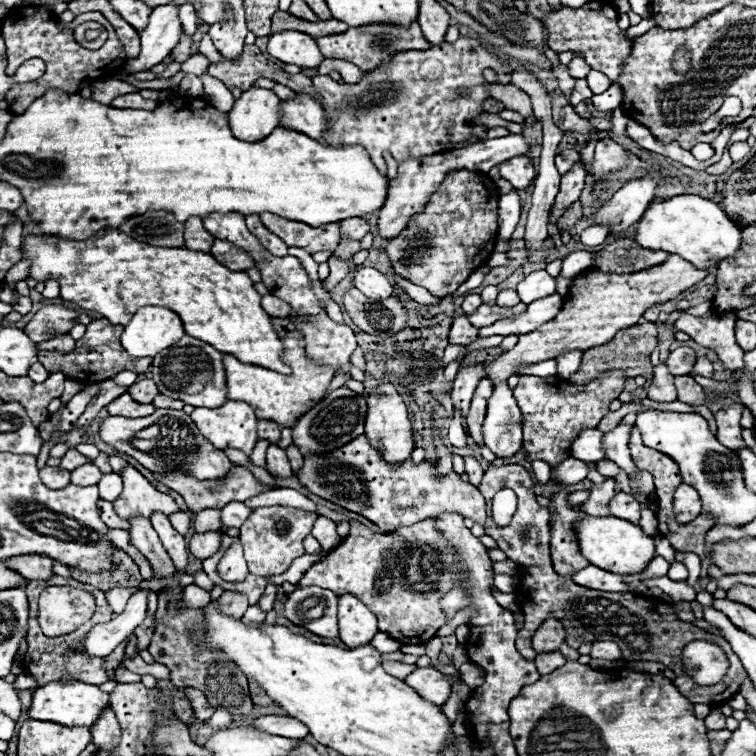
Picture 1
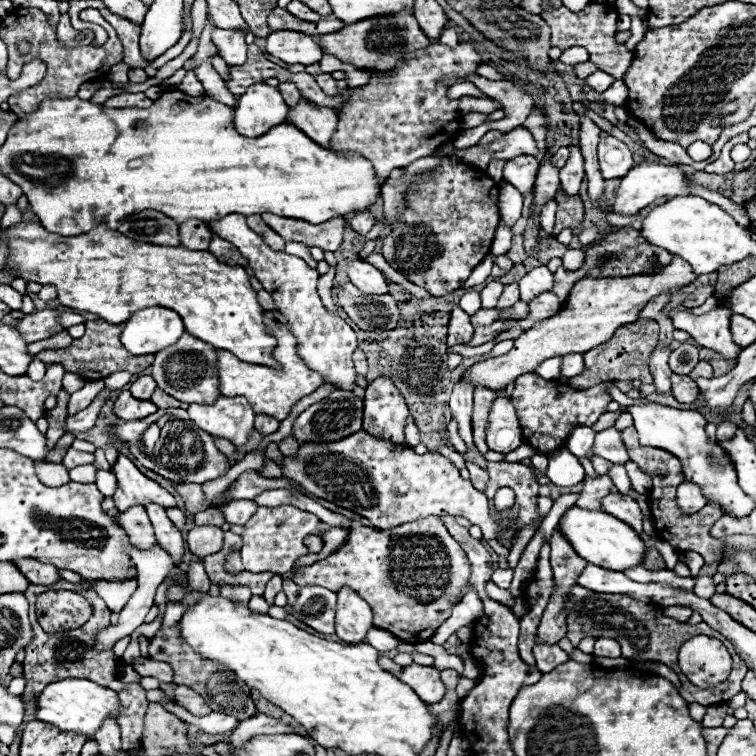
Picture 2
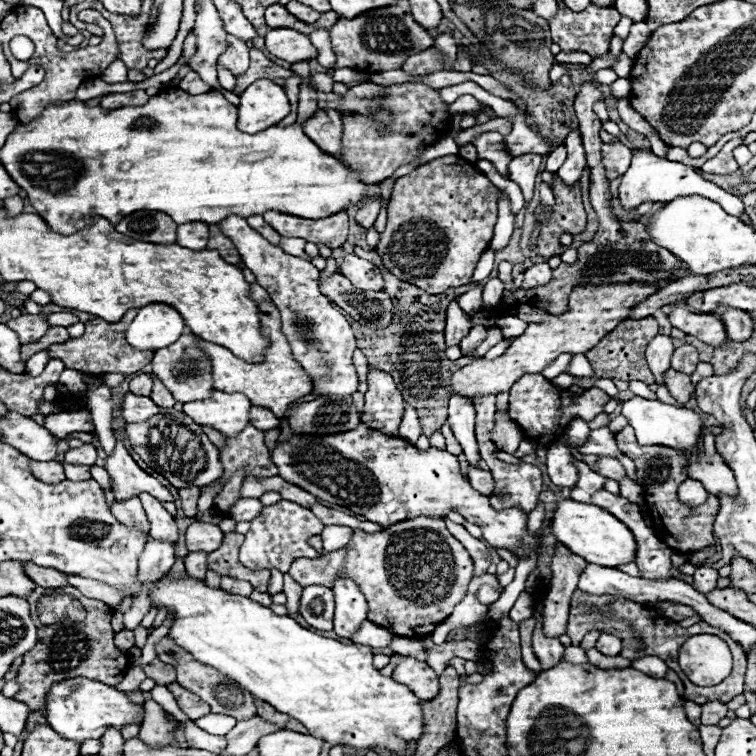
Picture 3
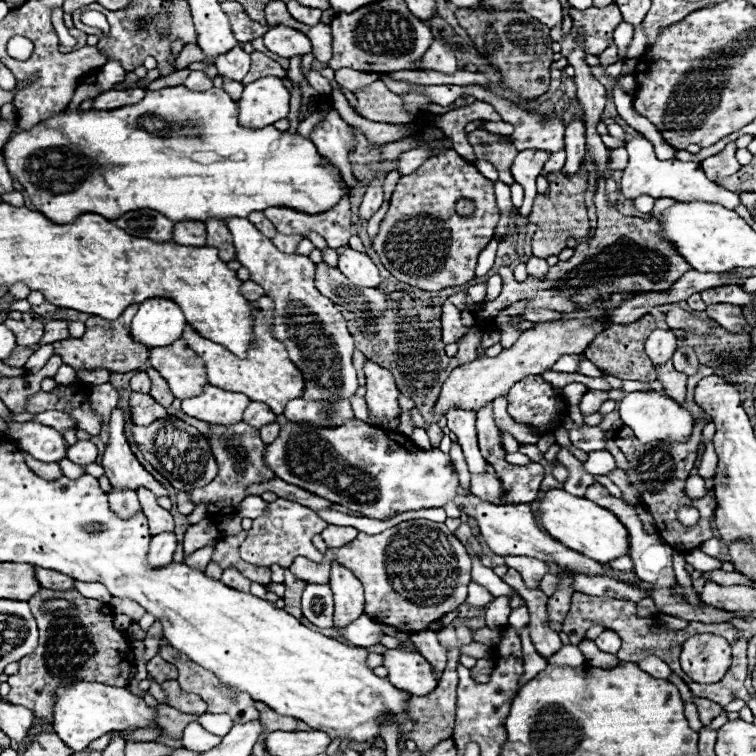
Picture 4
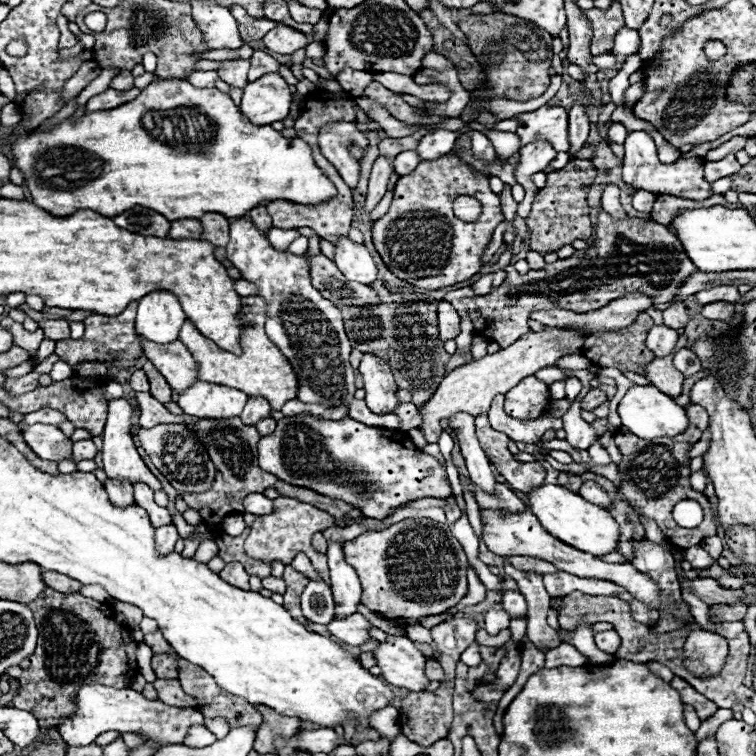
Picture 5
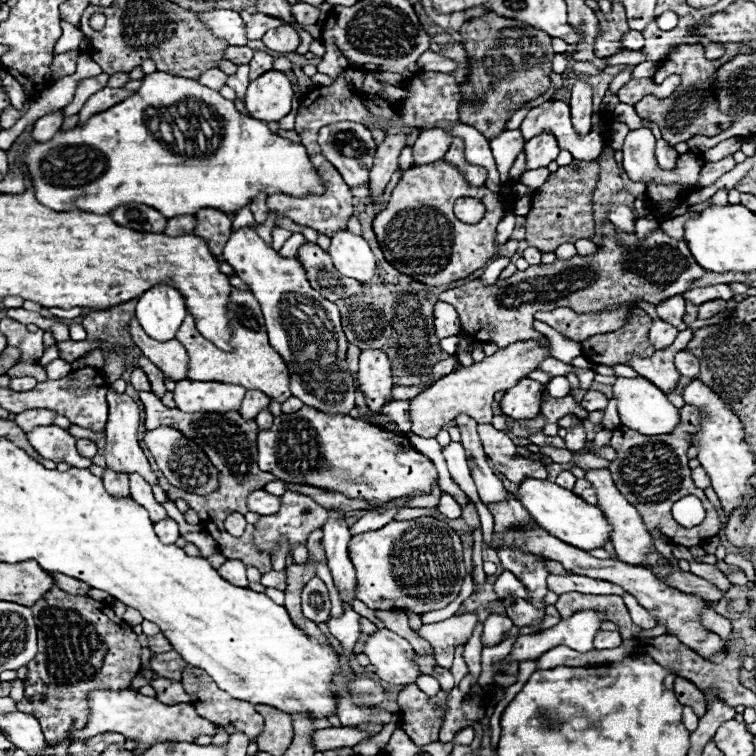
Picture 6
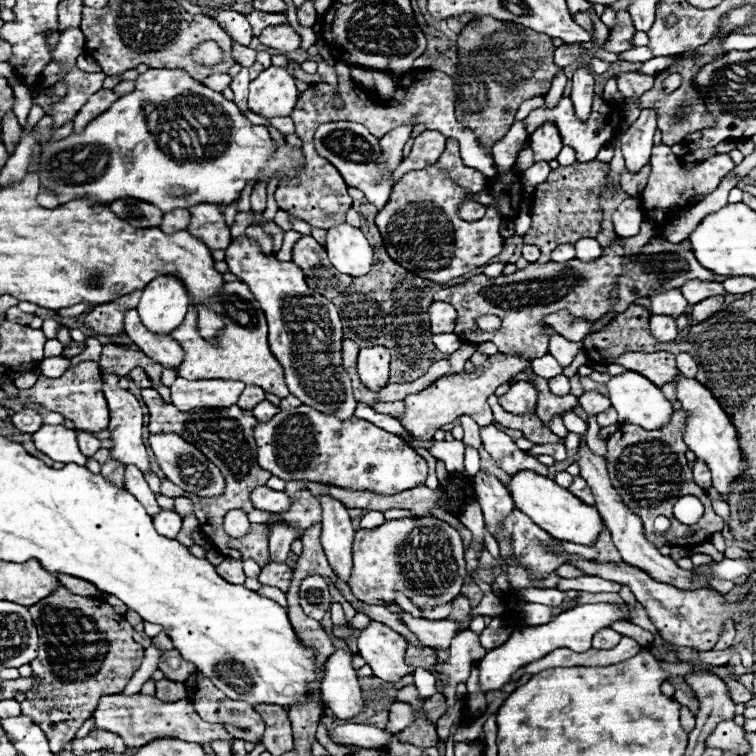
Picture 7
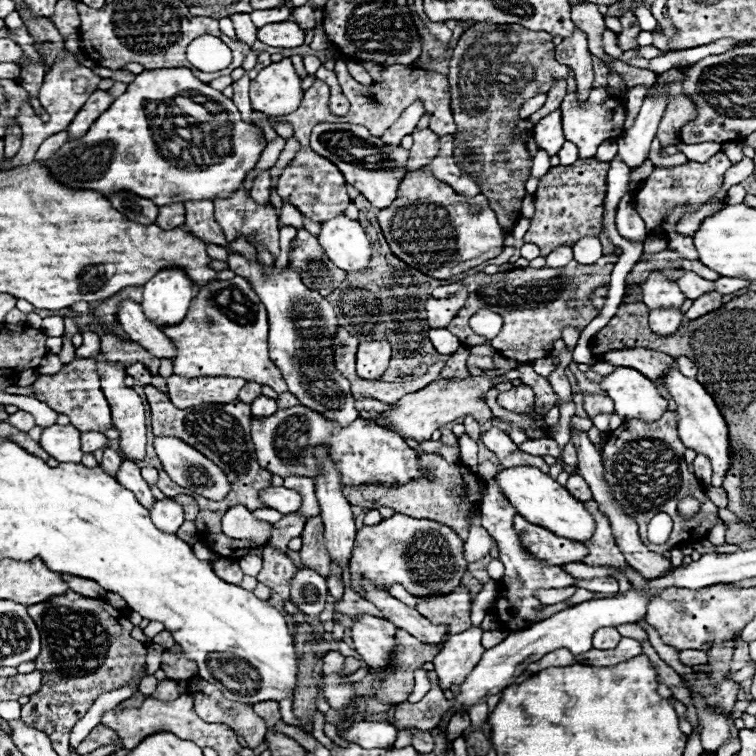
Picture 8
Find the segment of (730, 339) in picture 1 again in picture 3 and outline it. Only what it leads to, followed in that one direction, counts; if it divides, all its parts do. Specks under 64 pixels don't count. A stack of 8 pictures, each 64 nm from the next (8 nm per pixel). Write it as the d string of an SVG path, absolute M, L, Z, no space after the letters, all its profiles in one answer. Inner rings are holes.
M676 308L668 318L670 318L670 324L674 328L678 328L686 334L692 334L706 344L722 346L726 340L724 324L714 314L694 314L694 312L688 312L684 308Z

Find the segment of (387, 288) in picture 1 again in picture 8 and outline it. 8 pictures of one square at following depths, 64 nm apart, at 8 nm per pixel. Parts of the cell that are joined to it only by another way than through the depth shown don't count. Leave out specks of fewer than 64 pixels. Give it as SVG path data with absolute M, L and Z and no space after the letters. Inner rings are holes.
M344 214L320 224L318 234L328 258L342 270L364 270L370 260L370 242L358 220L350 220Z

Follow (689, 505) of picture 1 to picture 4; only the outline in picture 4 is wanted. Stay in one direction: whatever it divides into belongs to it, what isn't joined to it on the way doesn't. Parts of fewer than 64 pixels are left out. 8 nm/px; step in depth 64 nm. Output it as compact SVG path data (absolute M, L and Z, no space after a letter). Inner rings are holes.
M690 476L686 480L686 494L690 498L702 498L706 494L706 488L704 488L704 478L700 476Z

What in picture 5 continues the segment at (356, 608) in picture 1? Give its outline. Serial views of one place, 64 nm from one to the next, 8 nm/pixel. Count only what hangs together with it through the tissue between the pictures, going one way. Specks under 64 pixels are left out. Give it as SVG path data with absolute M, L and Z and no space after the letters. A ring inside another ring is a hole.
M328 542L326 552L332 578L332 594L336 602L336 618L346 618L354 614L362 594L356 570L352 570L352 566L348 566L348 562L344 560L342 548L344 548L342 542Z

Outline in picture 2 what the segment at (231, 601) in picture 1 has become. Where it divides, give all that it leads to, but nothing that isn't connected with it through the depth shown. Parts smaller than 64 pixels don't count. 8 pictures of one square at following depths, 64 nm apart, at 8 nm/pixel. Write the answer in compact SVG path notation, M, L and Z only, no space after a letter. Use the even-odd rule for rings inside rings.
M222 586L220 594L232 602L242 602L242 604L246 604L252 596L248 586Z

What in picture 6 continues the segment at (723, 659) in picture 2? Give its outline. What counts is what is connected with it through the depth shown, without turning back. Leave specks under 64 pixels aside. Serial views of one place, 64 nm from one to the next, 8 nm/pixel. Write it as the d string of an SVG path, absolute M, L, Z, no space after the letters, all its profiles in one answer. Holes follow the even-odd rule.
M536 526L534 530L532 528L530 530L528 528L522 528L522 530L516 530L516 532L510 532L510 534L504 536L504 540L500 540L500 538L494 536L494 546L496 548L508 546L508 548L518 548L518 550L530 550L532 554L538 554L538 556L544 556L544 558L550 558L550 560L560 562L572 574L580 574L580 576L590 576L590 578L596 578L596 580L614 582L618 586L622 586L626 592L630 592L656 618L656 622L666 628L666 634L672 634L672 636L680 638L682 644L686 644L688 648L696 650L696 653L702 658L707 660L710 656L724 650L720 649L720 645L718 645L718 635L702 626L702 616L700 614L702 614L702 610L712 608L712 604L710 602L704 602L696 594L684 594L684 592L680 592L676 588L666 586L648 568L624 564L620 560L598 560L598 558L586 554L580 548L574 548L574 546L568 546L568 544L560 542L558 538L550 536L540 526Z

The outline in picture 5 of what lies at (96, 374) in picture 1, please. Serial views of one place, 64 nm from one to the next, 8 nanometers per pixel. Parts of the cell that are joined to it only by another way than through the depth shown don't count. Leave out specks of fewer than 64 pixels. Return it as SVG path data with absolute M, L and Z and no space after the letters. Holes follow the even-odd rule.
M130 302L120 314L116 316L104 316L104 314L90 314L84 324L86 324L86 334L82 340L60 340L56 342L56 354L60 360L68 364L78 364L78 362L88 362L88 360L100 360L108 362L110 366L116 368L130 368L134 366L134 360L142 356L142 346L138 336L134 334L134 318L136 318L136 306L138 302Z

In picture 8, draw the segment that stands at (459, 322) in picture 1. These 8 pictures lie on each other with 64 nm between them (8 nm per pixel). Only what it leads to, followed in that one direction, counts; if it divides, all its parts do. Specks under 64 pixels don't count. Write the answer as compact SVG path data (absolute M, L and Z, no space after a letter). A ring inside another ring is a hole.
M462 288L450 298L428 298L424 304L424 310L428 312L428 324L432 328L446 328L448 322L458 314L464 300L468 298L468 290Z

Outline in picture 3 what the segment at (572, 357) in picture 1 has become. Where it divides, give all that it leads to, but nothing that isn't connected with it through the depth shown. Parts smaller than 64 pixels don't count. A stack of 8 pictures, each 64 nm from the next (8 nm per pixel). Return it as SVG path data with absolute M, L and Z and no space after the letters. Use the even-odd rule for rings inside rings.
M576 354L570 362L570 368L568 368L568 374L572 376L580 376L580 378L588 378L588 376L594 376L594 370L590 366L590 362L586 360L584 354Z

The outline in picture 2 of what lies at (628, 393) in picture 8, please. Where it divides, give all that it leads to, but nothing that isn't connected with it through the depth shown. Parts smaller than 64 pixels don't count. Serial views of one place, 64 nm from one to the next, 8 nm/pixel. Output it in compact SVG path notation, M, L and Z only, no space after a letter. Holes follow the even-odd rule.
M636 402L636 404L630 404L626 412L632 414L632 418L634 418L634 428L638 432L640 444L652 446L652 448L662 448L662 450L668 450L674 456L678 456L682 460L686 480L696 482L708 500L718 502L732 516L746 516L752 512L754 502L738 486L738 478L736 478L732 460L718 444L708 442L706 432L704 432L706 418L700 412L660 406L656 402L650 402L650 404Z

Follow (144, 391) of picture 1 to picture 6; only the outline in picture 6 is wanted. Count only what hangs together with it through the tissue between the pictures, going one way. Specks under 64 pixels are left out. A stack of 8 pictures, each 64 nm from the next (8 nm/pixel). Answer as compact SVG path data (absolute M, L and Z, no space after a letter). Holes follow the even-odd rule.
M136 368L136 370L132 372L130 384L132 384L132 386L138 390L138 392L142 392L142 390L150 390L150 382L148 382L146 374L144 374L140 368Z

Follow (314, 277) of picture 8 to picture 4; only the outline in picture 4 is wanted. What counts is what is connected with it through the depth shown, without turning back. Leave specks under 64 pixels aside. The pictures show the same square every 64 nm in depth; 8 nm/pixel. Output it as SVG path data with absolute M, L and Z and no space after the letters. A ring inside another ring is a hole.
M326 262L316 264L316 288L334 304L340 304L350 312L360 312L360 310L382 312L388 308L386 294L382 294L378 288L352 286L348 278L340 274L338 268L328 266Z

